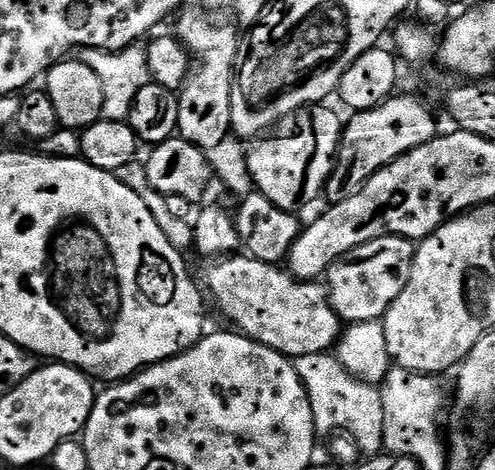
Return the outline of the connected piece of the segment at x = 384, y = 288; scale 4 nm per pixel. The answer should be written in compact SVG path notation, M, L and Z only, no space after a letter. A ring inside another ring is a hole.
M407 237L370 239L337 257L326 274L328 301L341 322L378 321L410 279L416 245Z

